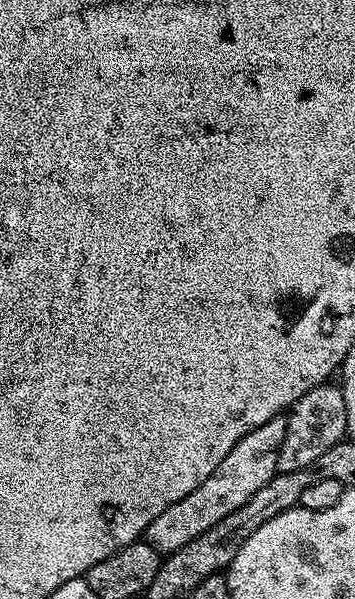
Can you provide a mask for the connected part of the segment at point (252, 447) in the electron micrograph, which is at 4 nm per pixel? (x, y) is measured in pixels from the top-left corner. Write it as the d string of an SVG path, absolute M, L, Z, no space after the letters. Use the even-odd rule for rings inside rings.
M282 415L269 418L265 426L257 426L257 430L245 434L245 438L241 438L241 442L237 442L237 446L233 446L225 458L221 458L221 466L217 466L217 470L213 470L213 474L209 474L209 478L205 478L197 490L193 490L193 494L185 494L181 502L173 502L169 510L157 514L157 518L149 522L145 533L146 543L161 554L176 552L181 550L181 546L193 542L197 534L205 534L209 526L217 526L221 518L245 506L245 502L249 502L249 498L253 498L253 494L257 494L257 490L261 490L261 486L265 486L265 482L269 482L269 478L279 471L277 458L281 442L285 442L286 429L287 418Z

